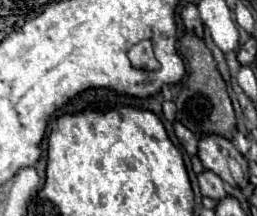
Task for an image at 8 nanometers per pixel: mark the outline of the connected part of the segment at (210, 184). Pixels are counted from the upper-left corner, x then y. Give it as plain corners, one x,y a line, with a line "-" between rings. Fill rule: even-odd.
204,170
200,176
198,176
198,184
200,184
200,190
202,190
202,196
208,196
212,200
222,200
228,196
226,188
224,188
224,182
210,170

